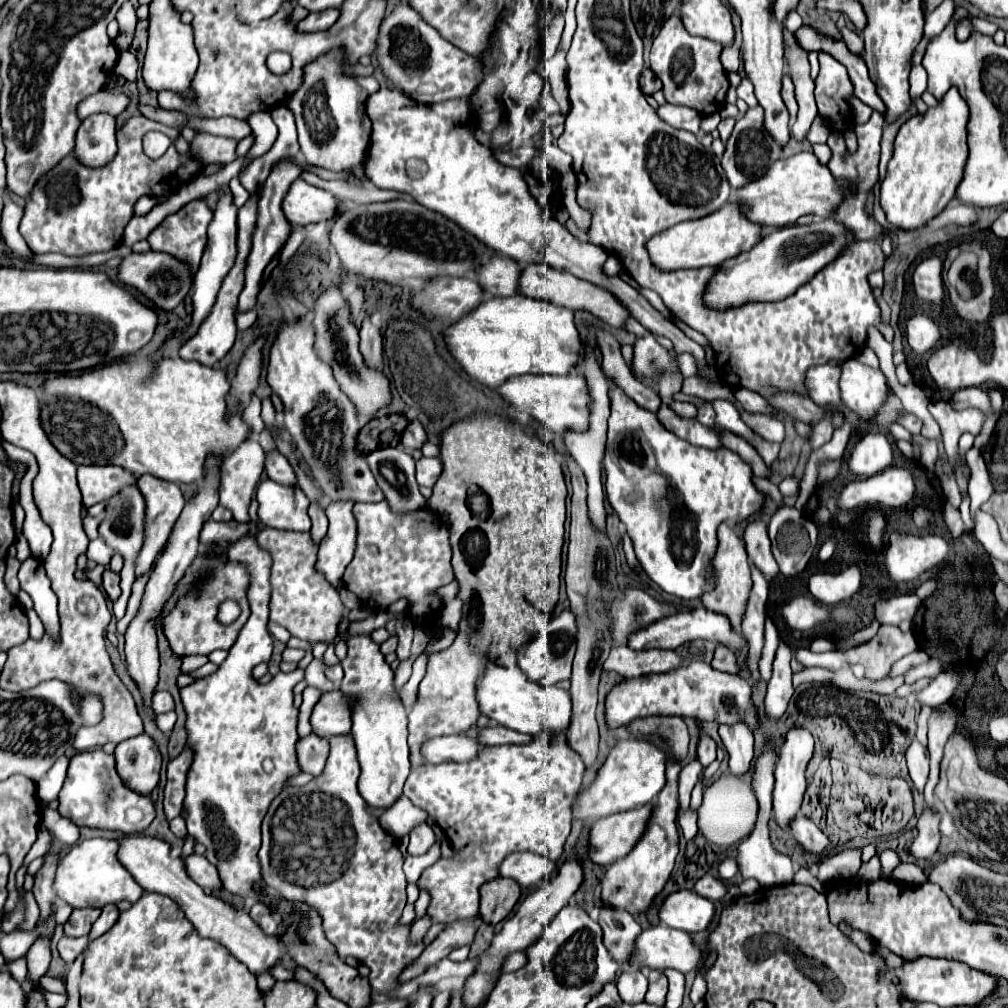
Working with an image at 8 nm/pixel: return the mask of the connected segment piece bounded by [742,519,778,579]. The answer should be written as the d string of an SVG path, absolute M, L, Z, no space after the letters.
M762 519L750 521L742 535L746 543L746 551L750 561L766 575L766 579L772 579L778 575L778 565L774 563L772 551L770 551L770 539L766 533L766 523Z

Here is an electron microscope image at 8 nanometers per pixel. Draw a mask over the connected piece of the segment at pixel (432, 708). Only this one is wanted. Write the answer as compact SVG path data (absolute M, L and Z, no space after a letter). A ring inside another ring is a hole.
M460 633L446 651L434 653L428 659L428 669L418 689L420 699L408 715L408 745L412 765L422 763L422 757L418 755L418 743L422 743L422 739L462 733L474 727L476 719L480 717L478 703L474 703L474 683L478 681L478 675L482 675L482 663L488 663L488 659L484 655L474 655L468 639L470 635Z

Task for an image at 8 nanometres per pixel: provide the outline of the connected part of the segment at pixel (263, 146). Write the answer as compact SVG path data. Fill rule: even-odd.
M258 111L258 113L250 113L248 123L252 127L252 137L254 143L250 147L250 151L246 153L246 161L242 165L242 171L258 157L262 157L266 151L270 151L270 147L274 145L276 137L278 137L278 127L274 125L272 117L268 111Z

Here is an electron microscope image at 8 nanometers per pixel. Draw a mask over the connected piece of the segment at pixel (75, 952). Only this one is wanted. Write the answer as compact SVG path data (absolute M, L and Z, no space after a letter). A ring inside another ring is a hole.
M64 935L58 941L58 953L68 965L72 965L72 961L86 949L86 945L88 945L88 937L66 937Z

